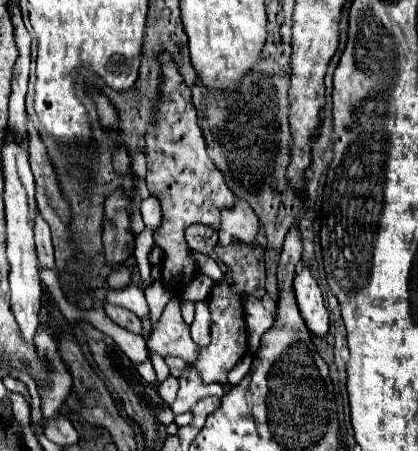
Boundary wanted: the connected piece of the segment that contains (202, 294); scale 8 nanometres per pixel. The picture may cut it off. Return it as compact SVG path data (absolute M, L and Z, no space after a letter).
M196 275L194 281L183 289L181 297L193 302L207 300L215 284L216 282L206 275Z

